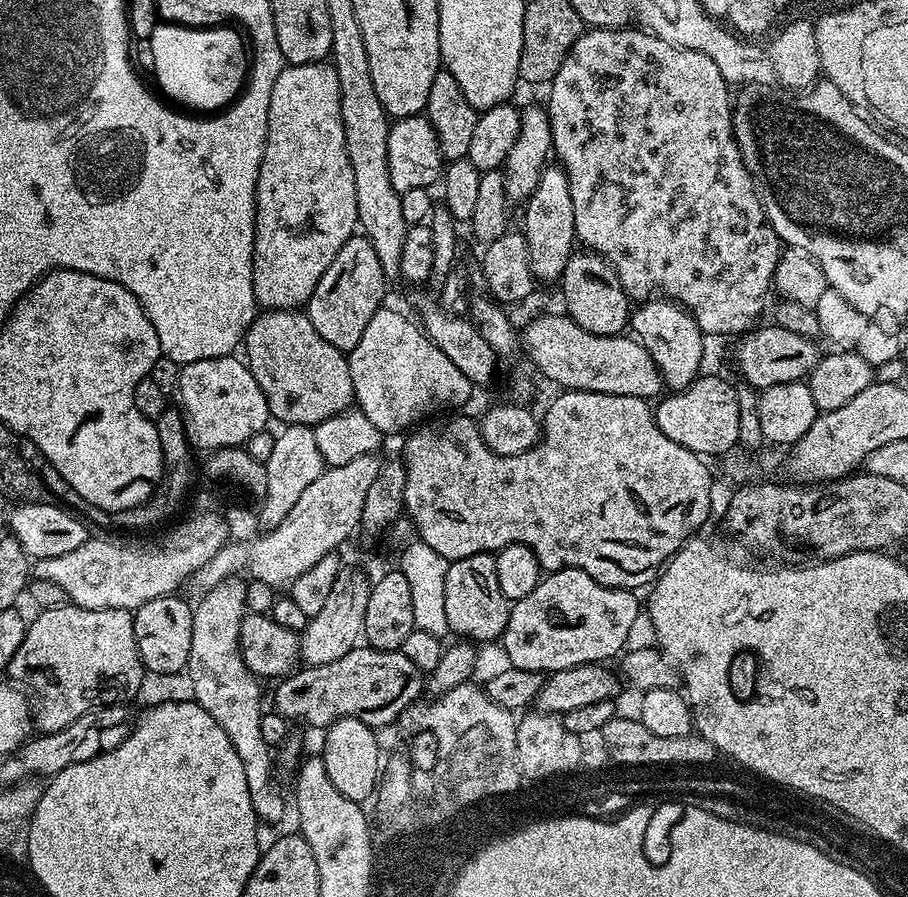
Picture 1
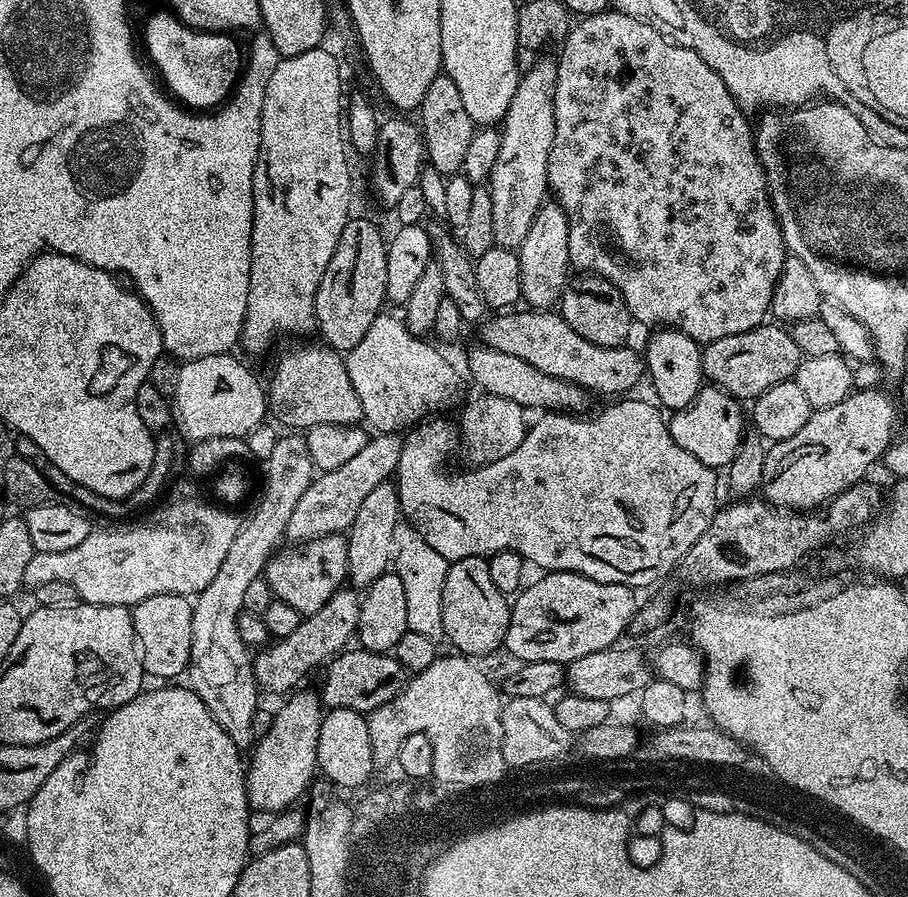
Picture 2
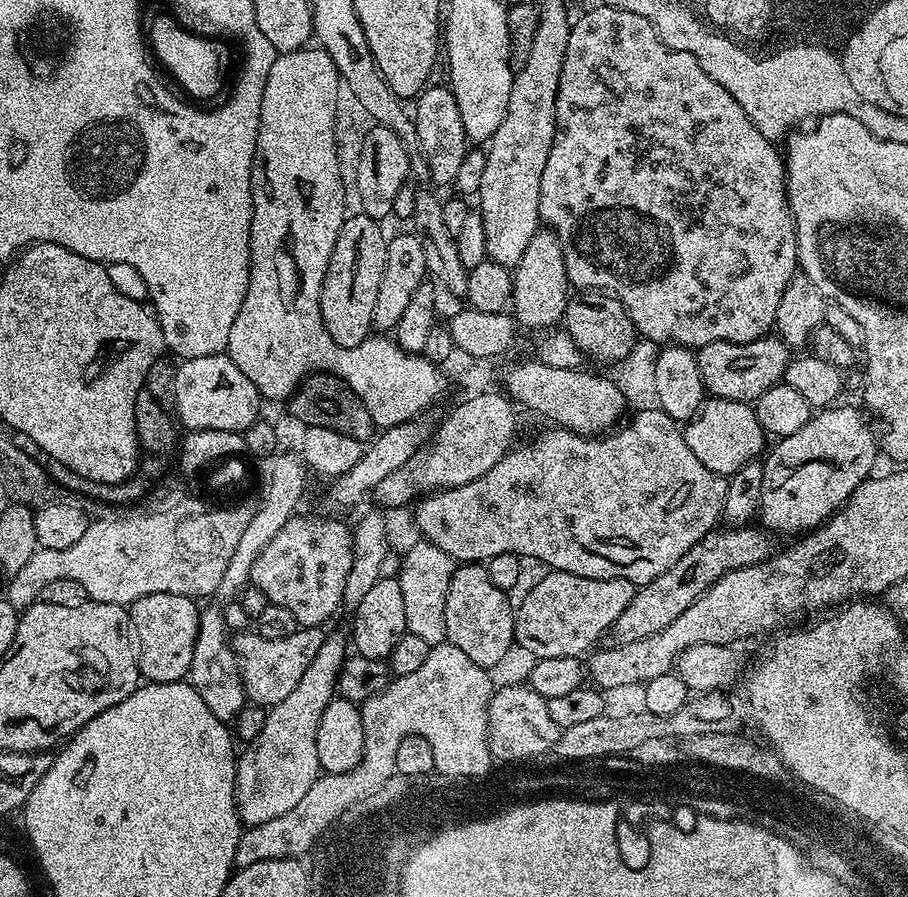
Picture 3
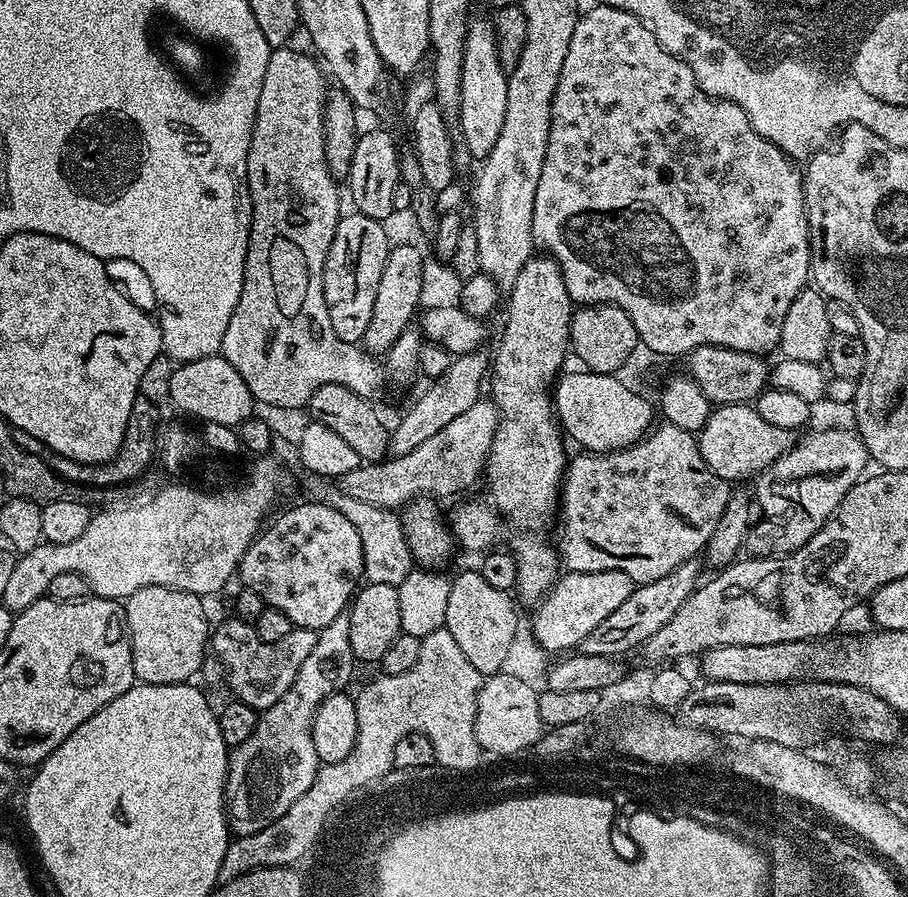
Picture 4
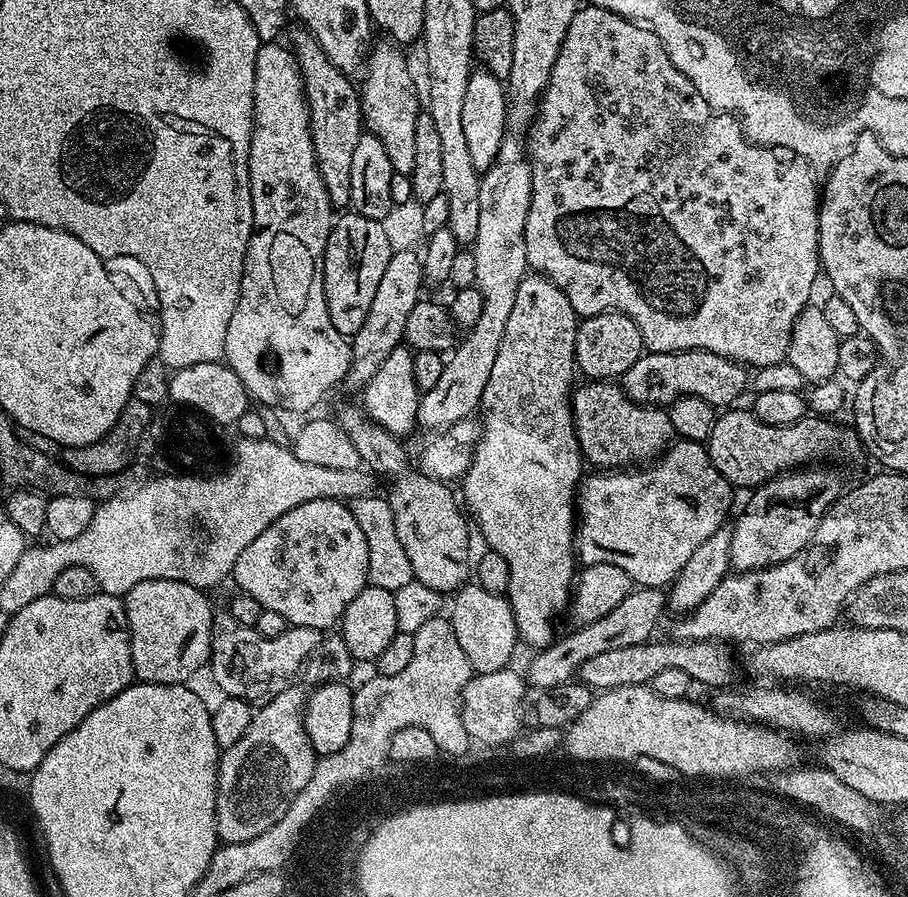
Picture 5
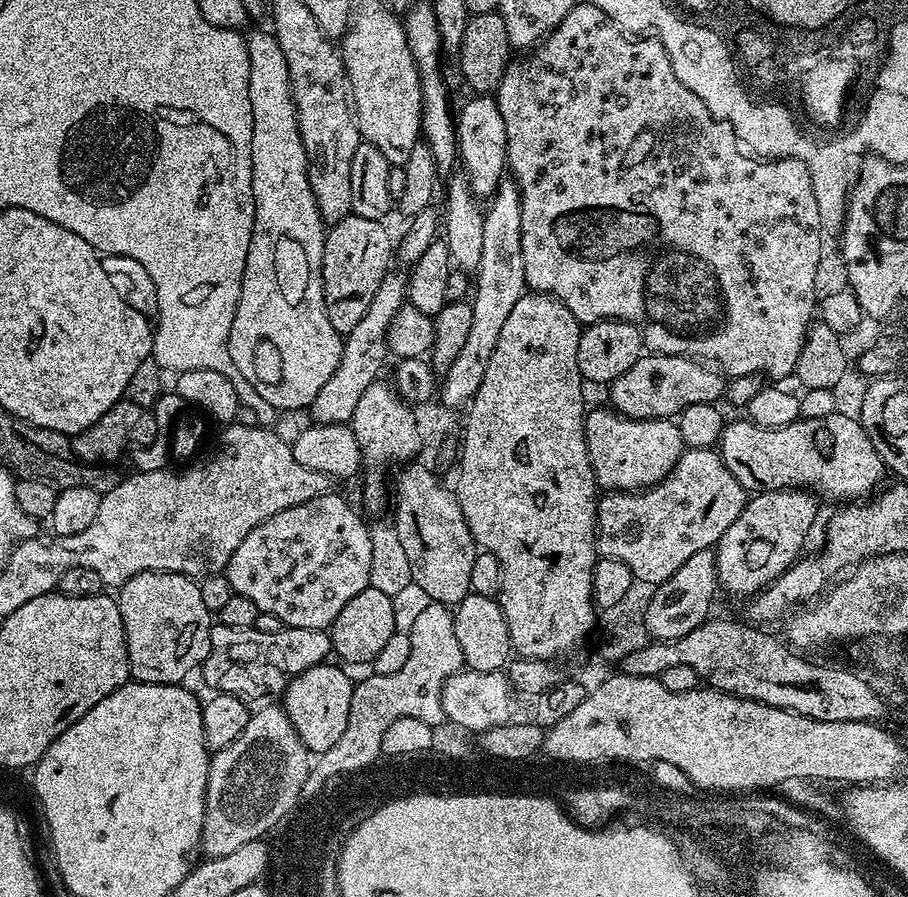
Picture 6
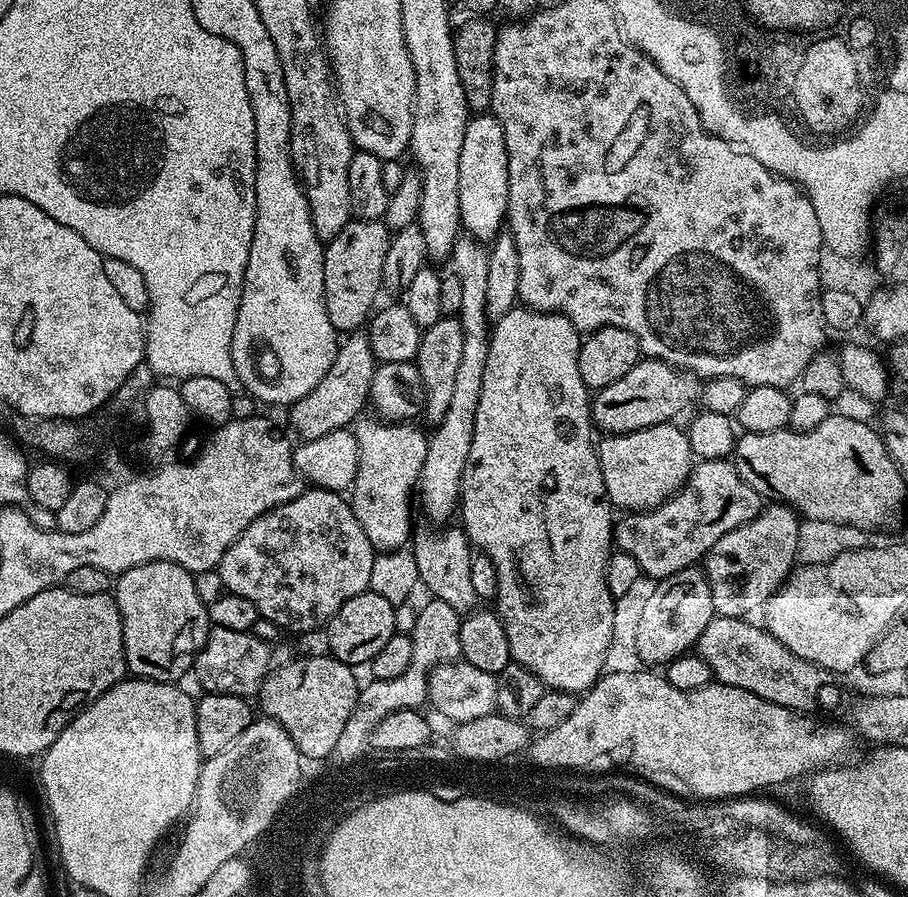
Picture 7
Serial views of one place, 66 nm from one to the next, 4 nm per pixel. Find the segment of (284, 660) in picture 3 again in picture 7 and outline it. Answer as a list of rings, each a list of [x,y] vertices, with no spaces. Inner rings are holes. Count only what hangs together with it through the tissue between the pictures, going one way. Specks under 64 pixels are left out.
[[[211,627],[206,642],[192,663],[192,672],[205,693],[226,694],[252,698],[259,693],[273,663],[271,645],[249,632]]]

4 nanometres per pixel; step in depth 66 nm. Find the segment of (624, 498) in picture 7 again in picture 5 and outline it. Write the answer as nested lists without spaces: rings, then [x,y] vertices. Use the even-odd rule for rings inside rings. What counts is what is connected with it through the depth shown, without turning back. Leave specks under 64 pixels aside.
[[[584,382],[581,388],[579,385],[572,394],[572,417],[576,419],[580,455],[596,470],[647,465],[674,440],[667,411],[660,406],[636,404],[616,382]]]

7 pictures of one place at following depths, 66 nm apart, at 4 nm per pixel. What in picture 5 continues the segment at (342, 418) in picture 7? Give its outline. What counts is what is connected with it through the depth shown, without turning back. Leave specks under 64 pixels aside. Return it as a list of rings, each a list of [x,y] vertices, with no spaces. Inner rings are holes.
[[[413,250],[393,252],[390,262],[386,262],[386,270],[378,282],[378,291],[374,293],[374,302],[370,302],[370,310],[366,314],[366,322],[362,322],[362,330],[351,337],[352,365],[348,368],[347,387],[363,389],[365,384],[378,374],[378,366],[390,358],[394,349],[401,347],[406,330],[406,322],[410,319],[410,310],[422,299],[420,287],[425,287],[424,266],[421,257]]]

